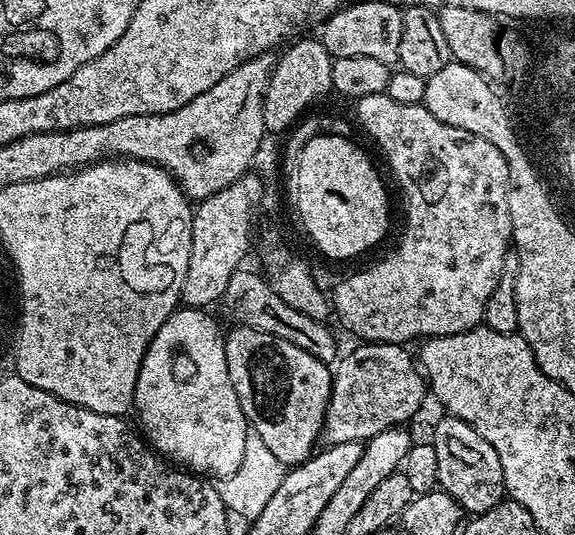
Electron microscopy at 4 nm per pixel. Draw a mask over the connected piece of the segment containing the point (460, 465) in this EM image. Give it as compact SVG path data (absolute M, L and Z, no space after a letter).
M449 414L442 418L436 421L435 432L429 436L429 442L437 451L438 486L449 493L468 516L483 515L505 499L497 449L493 449L493 445L489 445L473 425Z

